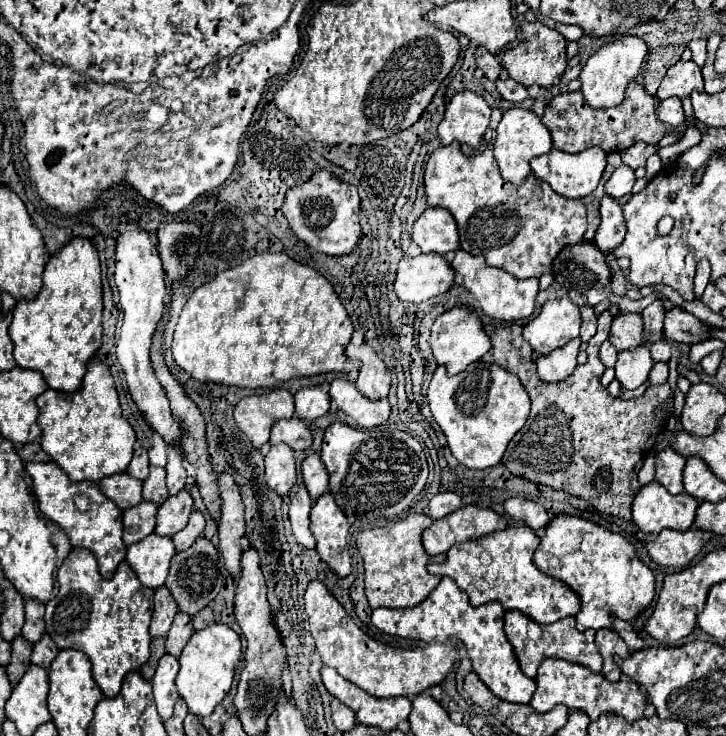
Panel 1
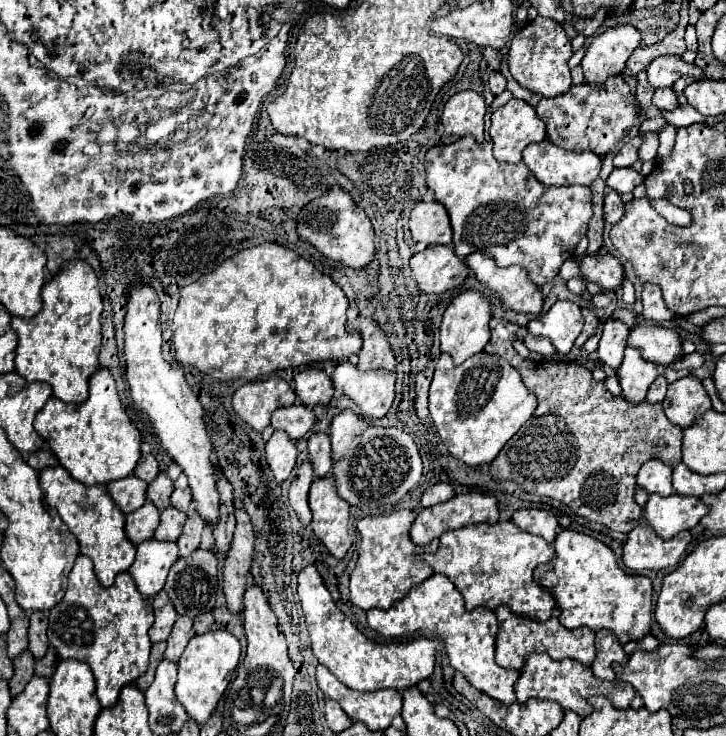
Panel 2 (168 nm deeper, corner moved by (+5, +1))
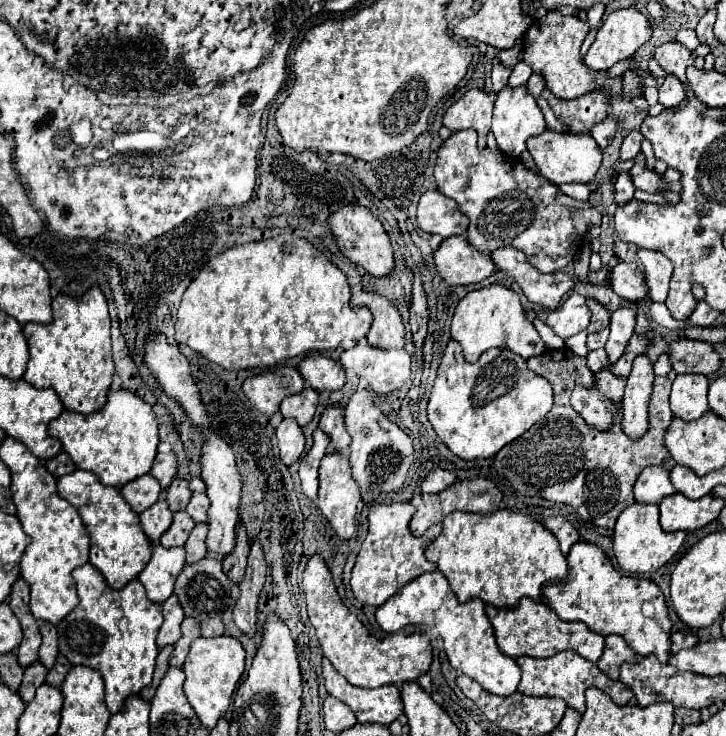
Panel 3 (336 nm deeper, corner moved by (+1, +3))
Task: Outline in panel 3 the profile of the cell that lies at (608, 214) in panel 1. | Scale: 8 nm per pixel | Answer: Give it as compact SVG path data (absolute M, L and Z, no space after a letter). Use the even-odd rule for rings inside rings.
M621 172L615 180L615 200L617 200L617 204L627 204L627 200L631 200L633 194L635 194L635 186L631 184L629 172Z

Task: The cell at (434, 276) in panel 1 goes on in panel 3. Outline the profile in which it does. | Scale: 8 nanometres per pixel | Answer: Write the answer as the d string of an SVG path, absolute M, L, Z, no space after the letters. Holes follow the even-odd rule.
M467 236L445 238L435 250L435 264L441 278L449 286L477 284L495 274L495 264L491 254L483 254L467 244Z

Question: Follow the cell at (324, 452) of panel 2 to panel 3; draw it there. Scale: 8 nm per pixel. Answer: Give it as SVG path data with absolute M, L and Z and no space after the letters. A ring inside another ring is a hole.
M327 404L321 420L319 420L319 428L331 438L329 450L337 450L337 452L347 452L349 444L351 444L351 436L343 424L343 406L339 404Z

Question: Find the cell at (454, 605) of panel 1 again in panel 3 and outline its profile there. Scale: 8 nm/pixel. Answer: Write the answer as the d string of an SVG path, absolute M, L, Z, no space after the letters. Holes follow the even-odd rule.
M427 572L421 574L417 580L405 584L395 596L391 596L383 606L377 608L375 616L385 632L395 632L407 624L433 626L435 632L441 636L445 654L455 670L477 680L487 692L497 696L509 696L517 690L517 684L521 680L521 668L513 658L499 652L493 626L485 614L483 600L473 598L467 604L461 604L455 592L449 588L443 572Z

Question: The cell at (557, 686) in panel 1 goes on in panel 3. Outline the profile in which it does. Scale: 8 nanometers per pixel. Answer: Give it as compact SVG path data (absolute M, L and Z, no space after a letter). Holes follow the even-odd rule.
M565 650L565 652L559 652L551 658L545 658L545 660L539 660L539 658L531 658L531 656L519 656L517 658L517 664L519 668L523 670L523 676L521 676L521 682L517 686L517 690L525 696L549 696L549 698L563 698L567 702L569 708L577 710L577 712L585 712L585 690L587 688L599 688L603 690L605 694L611 696L611 700L617 704L617 706L625 706L629 704L629 700L633 698L633 692L631 688L627 688L625 684L621 682L615 682L611 680L607 674L603 674L595 662L589 662L585 660L583 656L575 654L573 650Z

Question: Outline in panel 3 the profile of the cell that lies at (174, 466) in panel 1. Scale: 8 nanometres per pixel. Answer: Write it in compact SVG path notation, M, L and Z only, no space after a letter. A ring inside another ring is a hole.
M195 492L191 496L191 502L187 504L187 514L195 520L195 522L207 522L207 508L209 508L209 500L205 494Z

